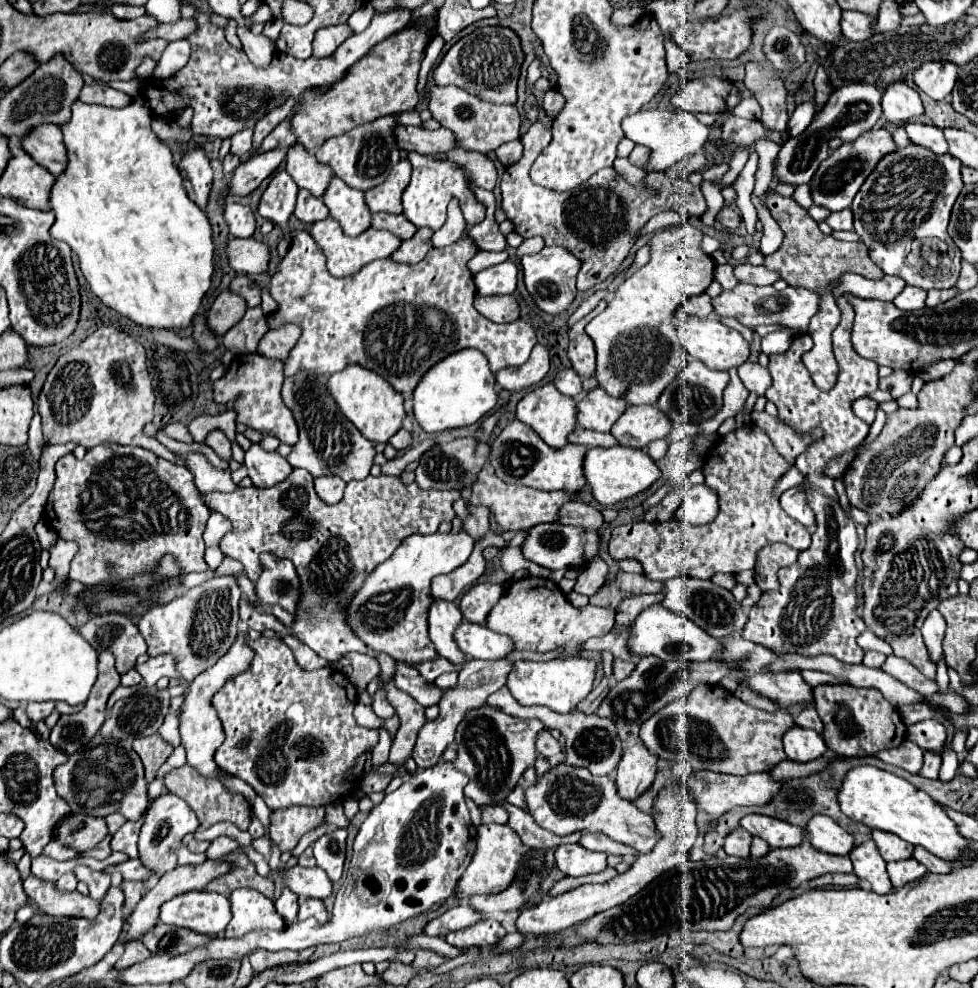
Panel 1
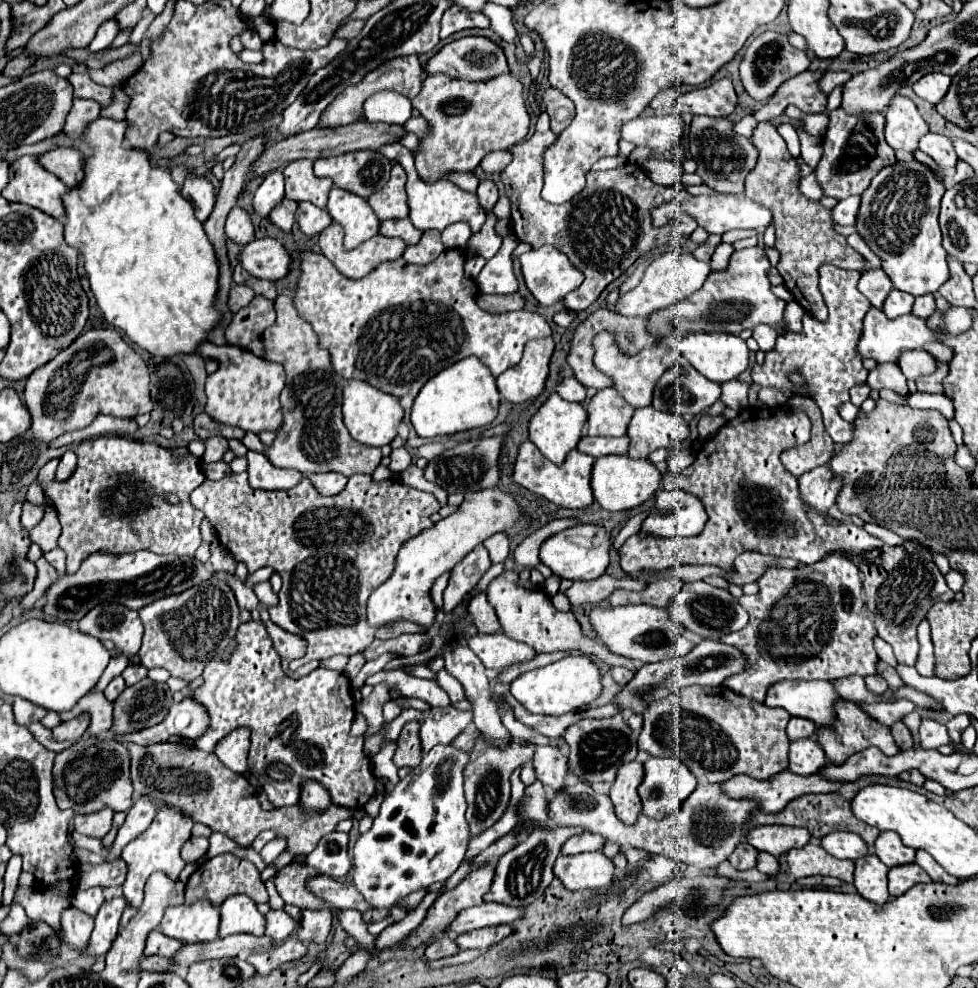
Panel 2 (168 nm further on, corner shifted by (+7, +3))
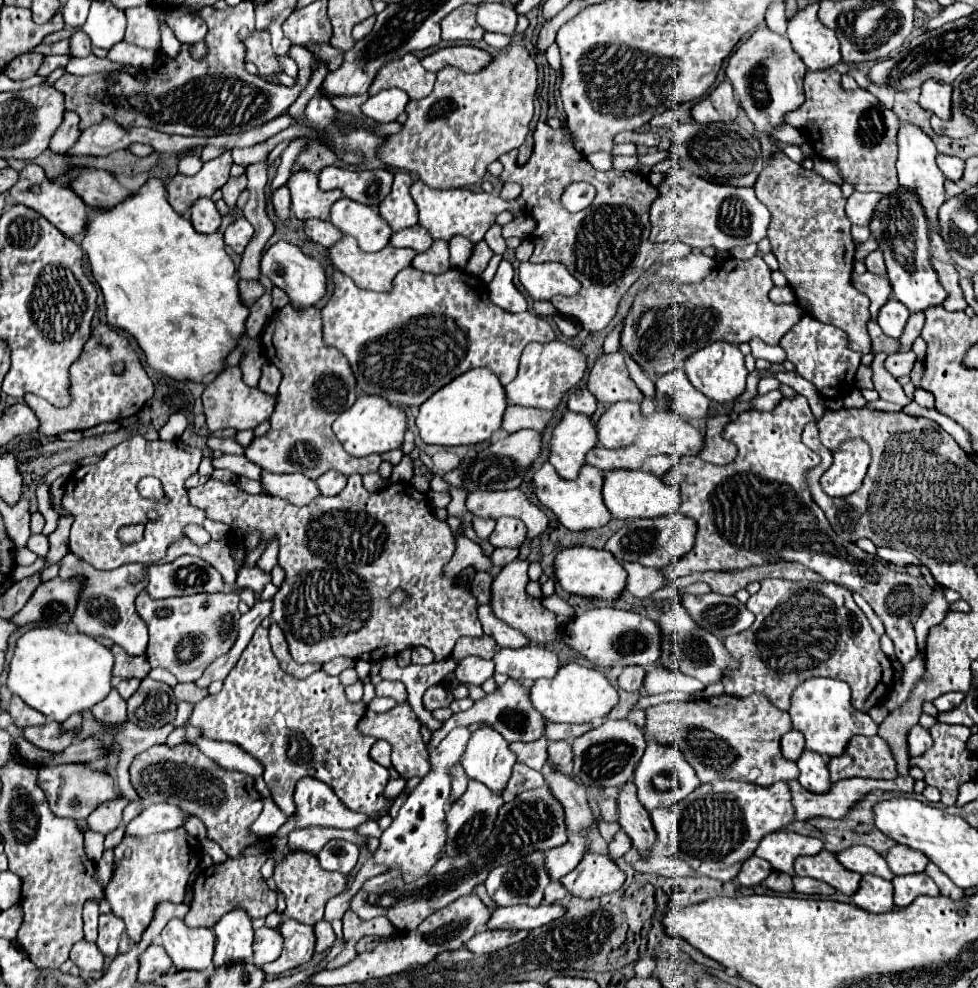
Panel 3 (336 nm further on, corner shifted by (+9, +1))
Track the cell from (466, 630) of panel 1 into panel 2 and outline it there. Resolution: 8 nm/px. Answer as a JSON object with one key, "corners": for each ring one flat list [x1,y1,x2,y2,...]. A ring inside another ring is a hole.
{"corners":[[504,633,476,635,468,639,468,647,478,655,478,659,484,663,486,669,498,669,498,671,516,663,532,661,536,657,536,651,530,649,530,645,514,641]]}

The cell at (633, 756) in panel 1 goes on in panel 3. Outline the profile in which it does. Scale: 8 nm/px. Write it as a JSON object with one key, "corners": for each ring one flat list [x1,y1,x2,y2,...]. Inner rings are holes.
{"corners":[[628,781,618,795,618,823,632,839,632,845,642,853,648,855,652,843,654,843,654,827,650,823,648,811,642,807,642,803,636,797,636,785]]}

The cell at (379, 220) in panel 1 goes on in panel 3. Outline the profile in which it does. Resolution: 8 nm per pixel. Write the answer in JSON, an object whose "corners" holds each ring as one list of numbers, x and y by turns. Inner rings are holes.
{"corners":[[412,225,412,227,406,227,406,229,400,229,400,231,392,233,390,245,410,247,410,249,420,253,420,251,426,251,432,245,432,237,428,235,428,231,424,231,424,227]]}

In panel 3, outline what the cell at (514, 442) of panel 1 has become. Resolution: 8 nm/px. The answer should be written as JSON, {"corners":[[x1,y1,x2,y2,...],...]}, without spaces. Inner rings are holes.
{"corners":[[542,463,538,469,534,469,532,485,534,485,534,493,540,499,540,503,544,507,548,507,550,511,554,511,564,527,568,527,572,531,582,531,582,529,602,527,612,519,612,515,608,515,608,509,604,507,604,501,600,495,602,481,604,481,602,471,592,465,584,465,576,479,562,479,550,463]]}

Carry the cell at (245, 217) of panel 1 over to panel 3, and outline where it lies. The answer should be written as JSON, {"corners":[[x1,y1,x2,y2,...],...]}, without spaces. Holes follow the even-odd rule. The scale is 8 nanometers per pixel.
{"corners":[[238,217,234,223,230,223,226,227,226,231,224,231,224,243,228,247,232,247,236,253,242,253,244,247,246,247,246,243,250,241,252,233,254,233,252,225,244,217]]}

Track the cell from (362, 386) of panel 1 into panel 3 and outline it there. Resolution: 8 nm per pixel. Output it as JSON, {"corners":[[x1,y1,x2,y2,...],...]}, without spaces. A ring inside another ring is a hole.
{"corners":[[358,395,356,403,346,409,334,423,332,429,344,449,352,457,366,457,372,453,386,453,390,449,398,449,404,441,406,431,406,413,400,407,390,405,384,397,378,395]]}

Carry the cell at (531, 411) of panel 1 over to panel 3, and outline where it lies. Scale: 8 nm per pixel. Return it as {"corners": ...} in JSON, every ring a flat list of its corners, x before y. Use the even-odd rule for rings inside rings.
{"corners":[[564,411,562,419,556,423,550,439,548,461,554,465,560,477,574,479,582,465,586,465,584,455,596,445,596,427,586,415,574,411]]}

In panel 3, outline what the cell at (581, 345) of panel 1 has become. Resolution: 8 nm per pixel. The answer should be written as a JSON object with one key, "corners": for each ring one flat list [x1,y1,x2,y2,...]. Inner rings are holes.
{"corners":[[600,353,588,375,588,389,600,403,642,401,642,393,630,379,620,353]]}

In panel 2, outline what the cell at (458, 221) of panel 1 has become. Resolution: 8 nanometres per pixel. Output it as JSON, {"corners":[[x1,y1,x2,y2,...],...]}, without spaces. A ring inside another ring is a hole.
{"corners":[[456,223,442,231,442,243,446,249,466,249,468,239,470,239,470,227,466,223]]}

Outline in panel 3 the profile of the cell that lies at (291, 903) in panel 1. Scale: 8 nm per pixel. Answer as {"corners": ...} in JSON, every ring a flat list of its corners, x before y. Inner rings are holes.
{"corners":[[260,927,254,937,254,963,264,965,274,961,284,945,284,937,276,927]]}

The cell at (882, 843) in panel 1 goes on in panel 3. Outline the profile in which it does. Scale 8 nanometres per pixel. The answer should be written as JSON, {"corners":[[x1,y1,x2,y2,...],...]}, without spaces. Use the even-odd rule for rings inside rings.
{"corners":[[896,845,884,853,884,859,894,875,908,875,908,873,920,873,924,871,928,857,920,851,912,851,910,847]]}

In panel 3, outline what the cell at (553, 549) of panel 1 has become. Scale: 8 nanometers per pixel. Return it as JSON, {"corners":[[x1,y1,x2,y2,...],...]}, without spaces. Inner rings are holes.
{"corners":[[588,545,566,547,554,557,554,573,564,591,582,597,596,597,604,601,616,599,626,587,626,571,606,549,594,549]]}

